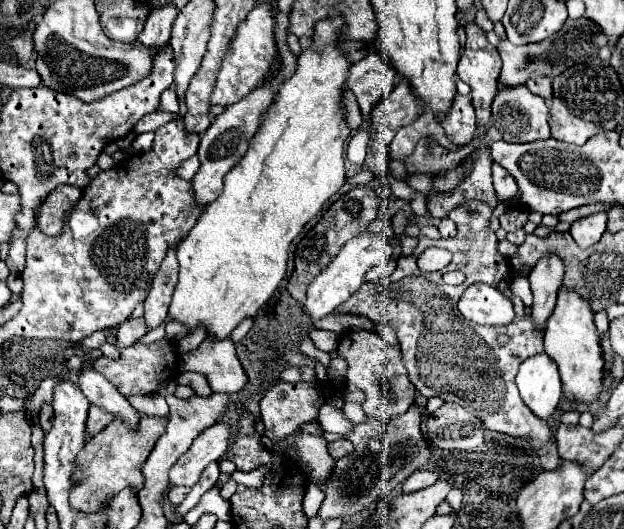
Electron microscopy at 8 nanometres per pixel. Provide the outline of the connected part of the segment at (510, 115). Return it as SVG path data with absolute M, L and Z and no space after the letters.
M500 88L492 102L492 122L502 132L506 142L534 142L550 138L548 126L548 106L542 96L532 94L524 88Z

